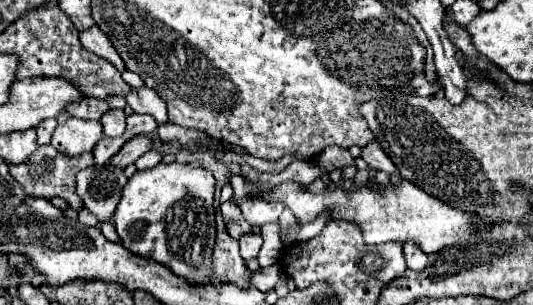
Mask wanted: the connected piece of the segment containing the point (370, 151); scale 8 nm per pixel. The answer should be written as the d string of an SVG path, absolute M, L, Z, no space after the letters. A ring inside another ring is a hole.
M370 142L368 146L364 146L362 148L362 158L368 166L372 166L376 170L382 170L382 172L388 172L388 174L396 172L396 166L392 164L392 160L388 160L384 150L380 150L378 142Z

